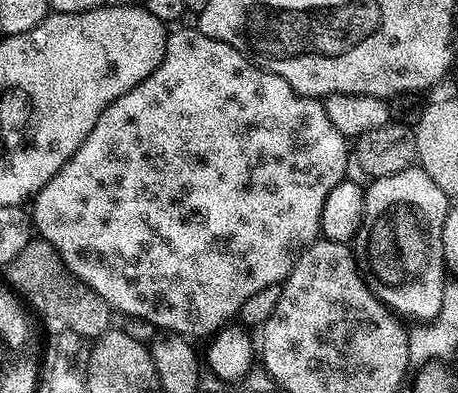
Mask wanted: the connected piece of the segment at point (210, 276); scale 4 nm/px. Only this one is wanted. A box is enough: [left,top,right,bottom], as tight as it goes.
[32,26,352,337]

